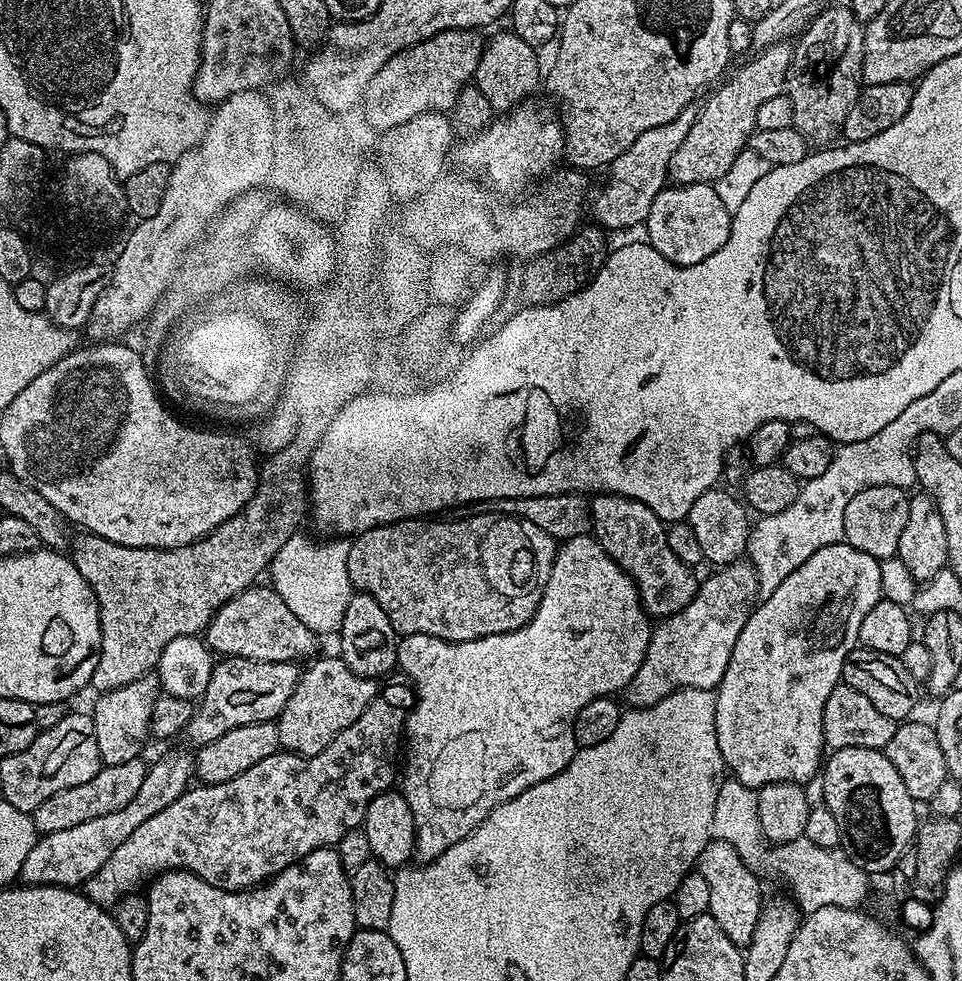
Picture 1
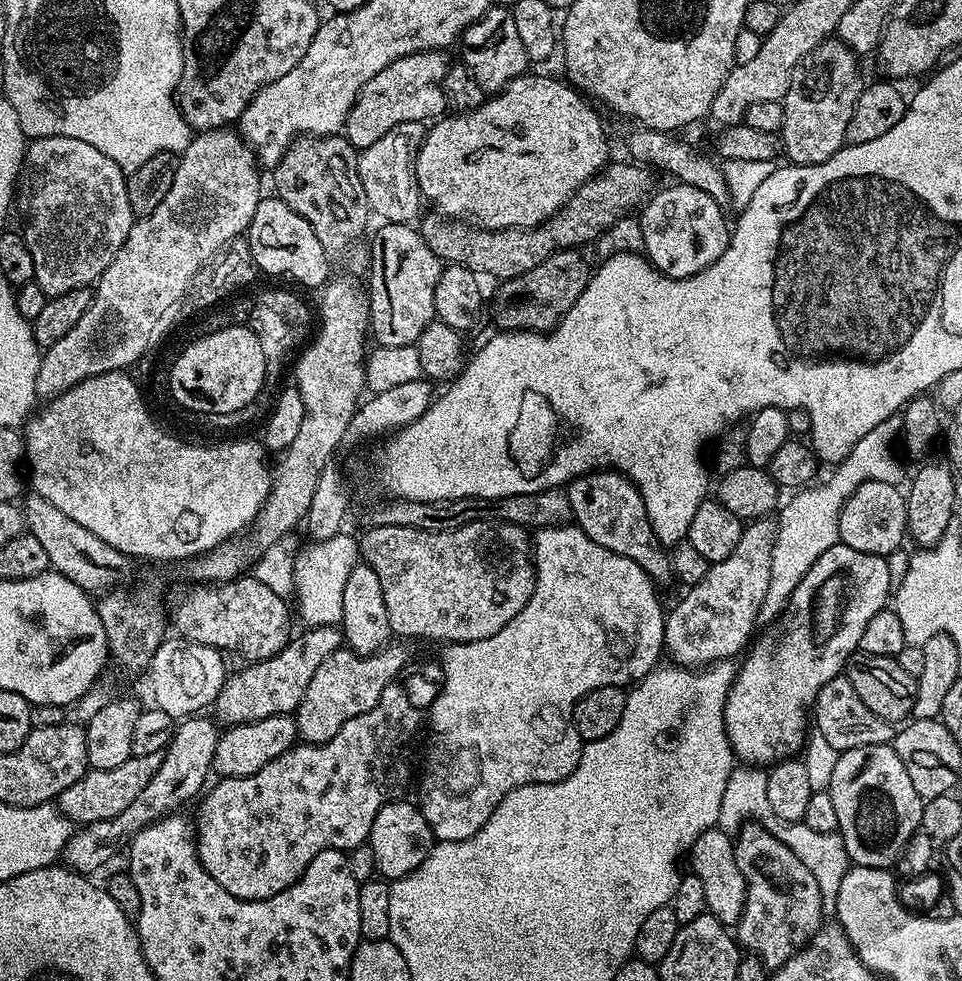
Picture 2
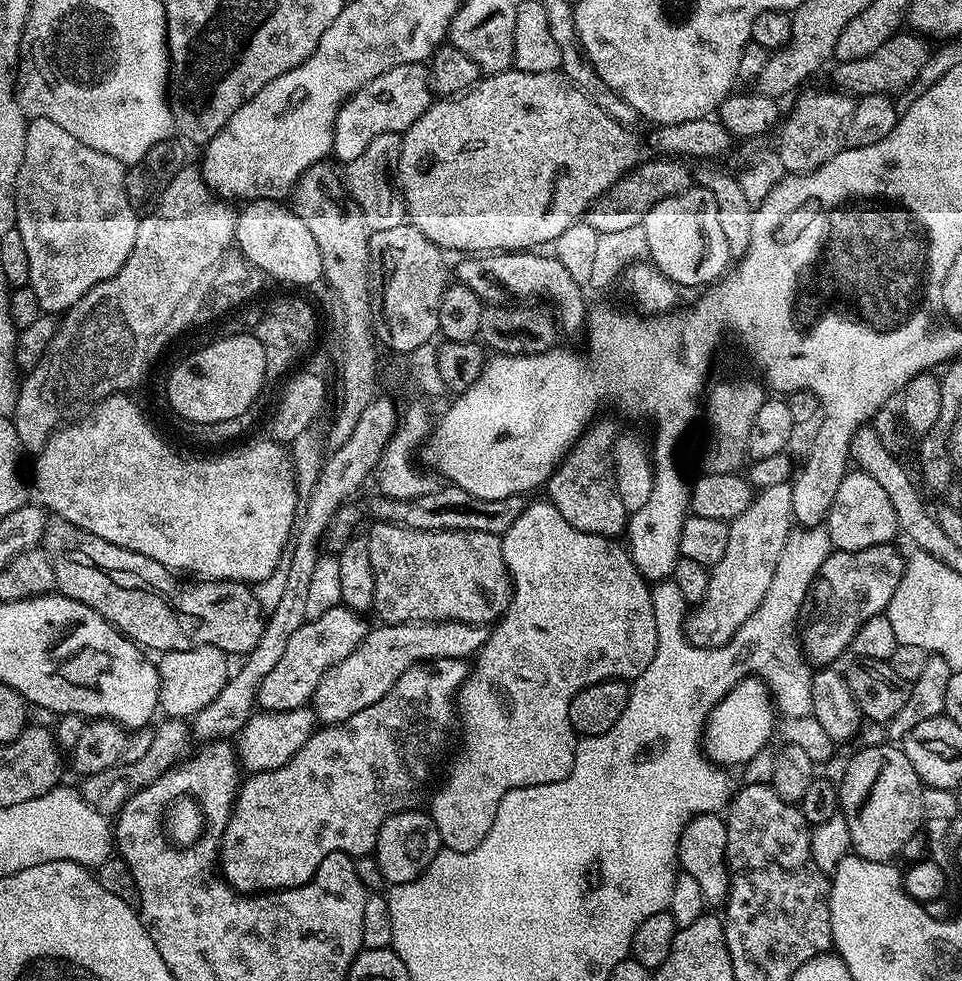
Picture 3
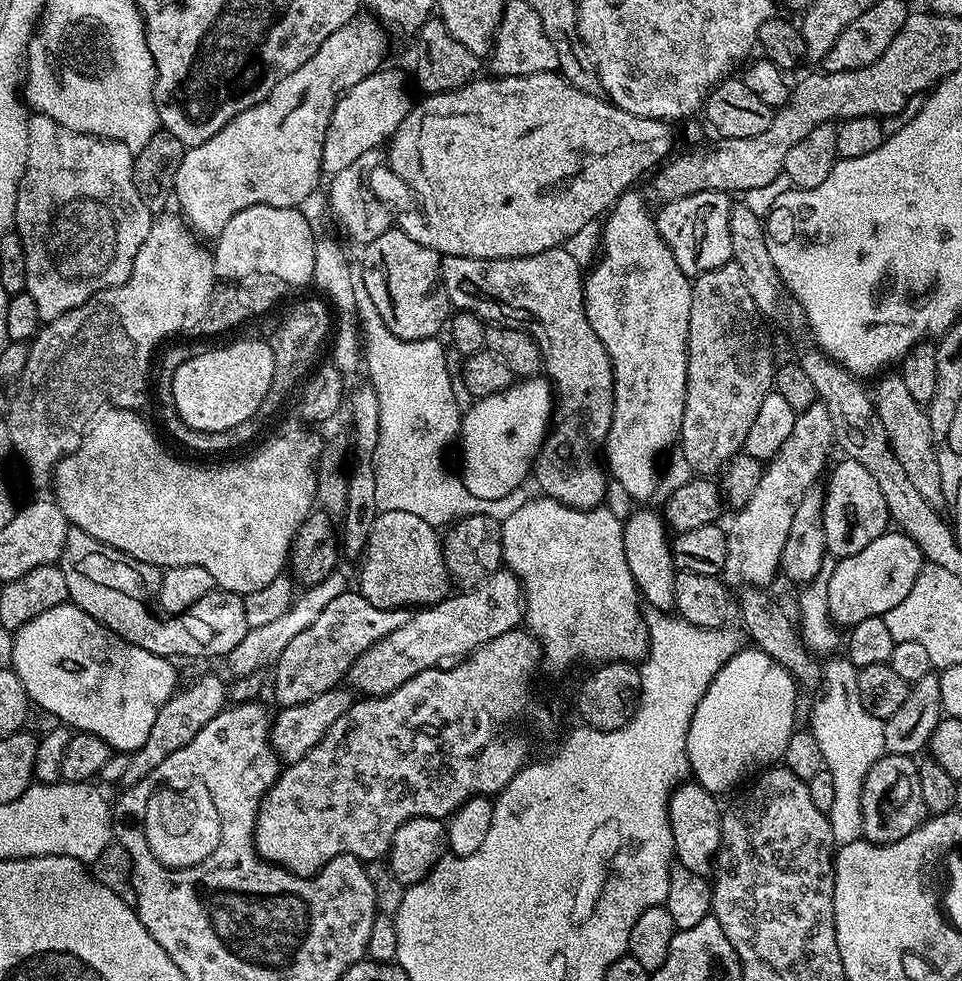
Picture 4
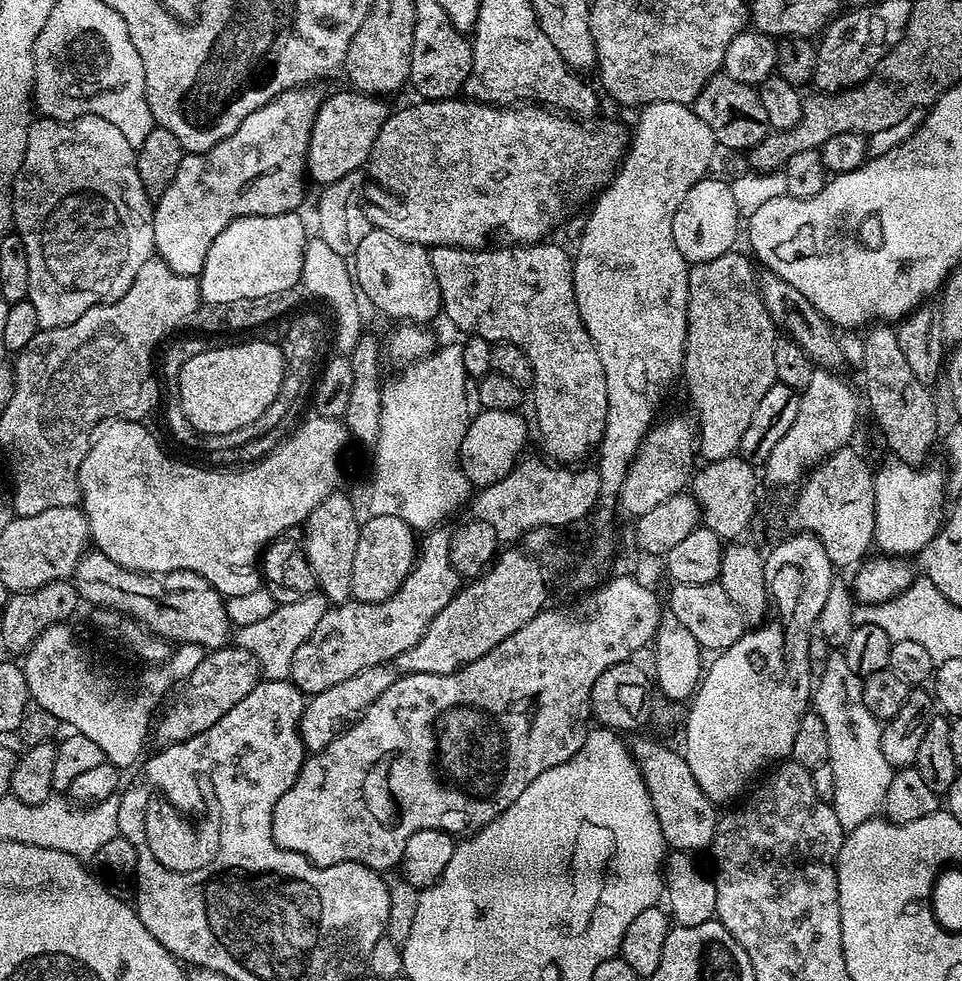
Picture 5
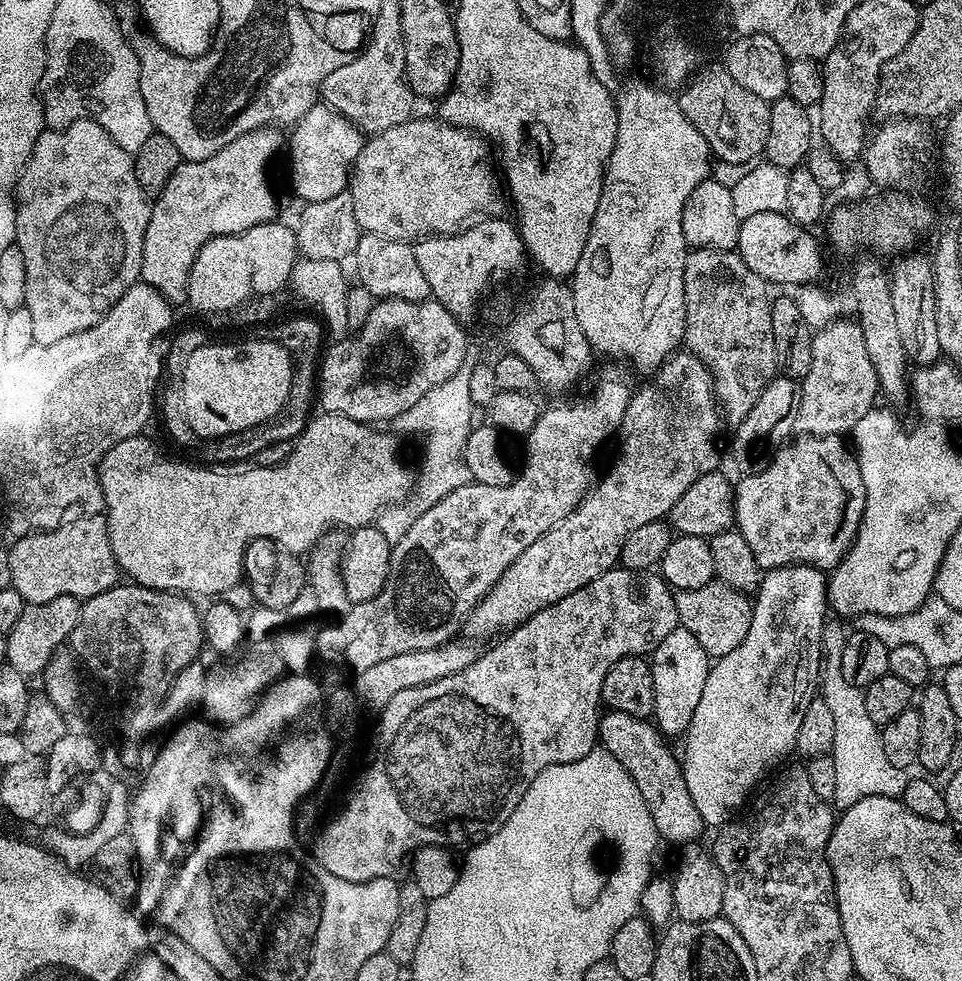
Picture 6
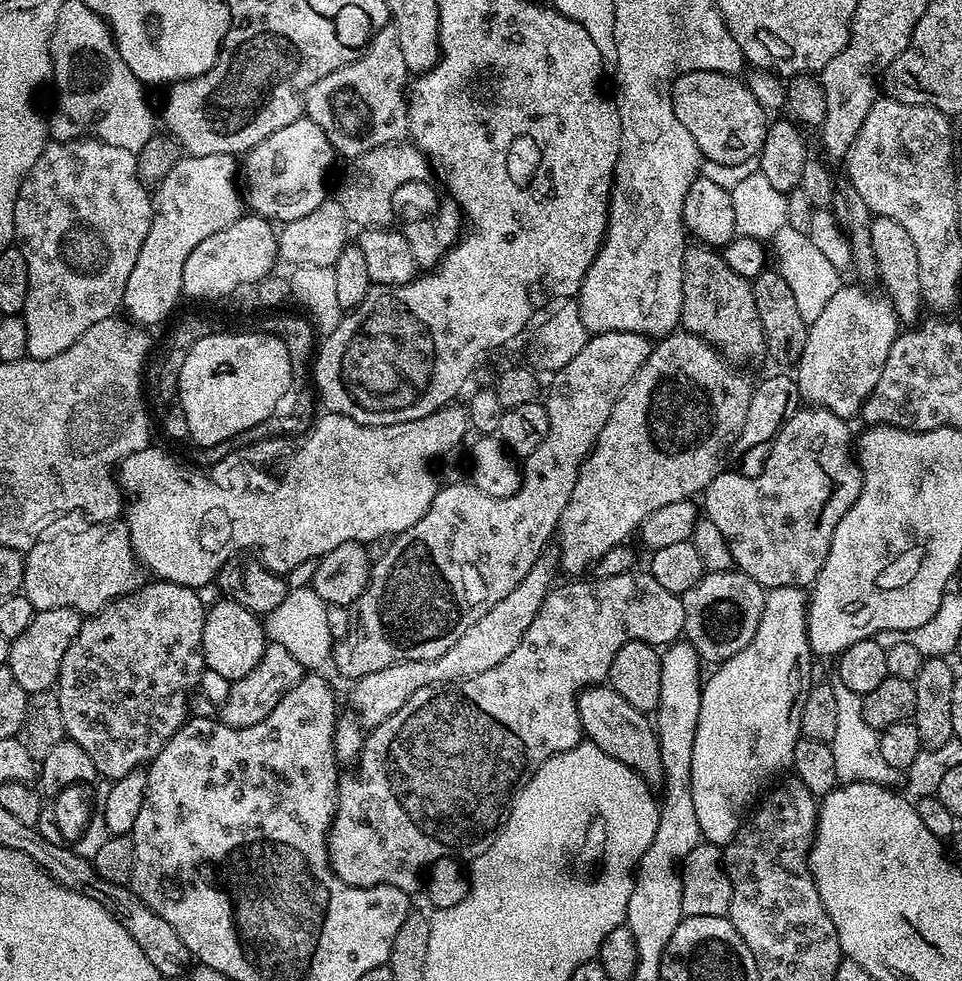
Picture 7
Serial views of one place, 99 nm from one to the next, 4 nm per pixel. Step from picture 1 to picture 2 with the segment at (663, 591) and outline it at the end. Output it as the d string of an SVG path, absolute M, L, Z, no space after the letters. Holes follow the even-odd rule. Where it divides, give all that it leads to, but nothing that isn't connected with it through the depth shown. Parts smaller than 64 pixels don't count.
M615 470L588 472L567 485L566 491L575 527L594 538L598 546L606 546L606 550L638 562L657 585L663 586L667 580L673 579L672 557L650 526L648 506L640 497L640 491L624 473Z

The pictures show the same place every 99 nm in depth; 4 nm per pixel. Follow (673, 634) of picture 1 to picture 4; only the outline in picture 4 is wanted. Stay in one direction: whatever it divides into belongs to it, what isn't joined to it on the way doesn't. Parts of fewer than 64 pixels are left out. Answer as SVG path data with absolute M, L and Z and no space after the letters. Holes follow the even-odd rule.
M814 403L797 415L794 430L790 430L790 438L786 438L782 450L778 450L778 454L764 464L762 482L758 482L754 494L750 494L746 506L733 515L736 517L732 525L727 525L728 549L722 573L725 585L733 589L736 587L736 590L745 586L764 588L775 578L776 572L778 576L782 550L790 534L790 522L794 514L798 514L798 502L802 502L806 490L817 485L819 480L816 479L825 475L829 467L828 455L832 448L834 452L835 444L834 422L830 420L830 410L826 404Z

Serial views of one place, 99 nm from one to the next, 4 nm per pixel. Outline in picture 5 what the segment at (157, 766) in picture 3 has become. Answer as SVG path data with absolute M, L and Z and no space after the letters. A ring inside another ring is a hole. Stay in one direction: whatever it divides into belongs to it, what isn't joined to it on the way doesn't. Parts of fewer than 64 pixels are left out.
M225 646L211 649L198 662L194 674L190 674L180 697L168 708L164 717L157 719L154 724L154 740L156 736L157 749L169 748L186 738L194 738L194 734L202 734L202 730L210 730L222 714L234 710L250 690L261 679L260 664L246 649L239 646Z

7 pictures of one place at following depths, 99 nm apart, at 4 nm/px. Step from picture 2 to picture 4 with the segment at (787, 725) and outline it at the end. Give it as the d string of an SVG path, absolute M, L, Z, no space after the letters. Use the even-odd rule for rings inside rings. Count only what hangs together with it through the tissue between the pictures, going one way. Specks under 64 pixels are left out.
M899 530L883 532L866 546L866 550L858 550L858 554L839 557L826 578L828 606L837 625L851 626L862 622L862 618L884 616L894 610L894 606L910 594L910 586L914 586L914 578L918 578L925 563L922 550L918 550L914 541Z

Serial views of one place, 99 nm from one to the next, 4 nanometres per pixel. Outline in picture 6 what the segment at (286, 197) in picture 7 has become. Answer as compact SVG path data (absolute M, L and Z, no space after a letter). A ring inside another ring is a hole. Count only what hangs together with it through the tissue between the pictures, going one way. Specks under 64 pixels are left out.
M323 102L306 110L304 117L291 125L290 132L292 137L289 135L286 140L288 172L300 202L326 202L326 198L334 198L334 194L345 191L350 184L352 164L364 145L365 133Z

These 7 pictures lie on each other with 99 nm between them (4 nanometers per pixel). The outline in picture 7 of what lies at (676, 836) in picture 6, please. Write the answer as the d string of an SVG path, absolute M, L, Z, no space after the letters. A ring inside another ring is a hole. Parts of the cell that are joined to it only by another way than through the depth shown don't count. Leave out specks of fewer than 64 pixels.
M607 686L585 688L576 701L580 730L586 737L587 743L598 746L598 750L610 754L610 758L618 758L618 762L633 768L649 786L662 784L659 738L656 737L653 721L645 713L634 710L634 706L630 706L630 702L622 698L622 694Z

